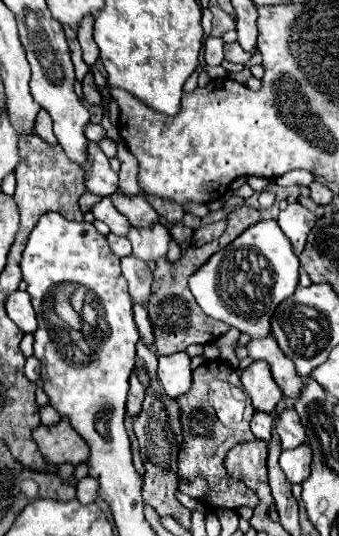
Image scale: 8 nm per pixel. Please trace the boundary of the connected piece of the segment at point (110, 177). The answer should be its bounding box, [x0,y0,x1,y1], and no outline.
[83,142,117,196]

